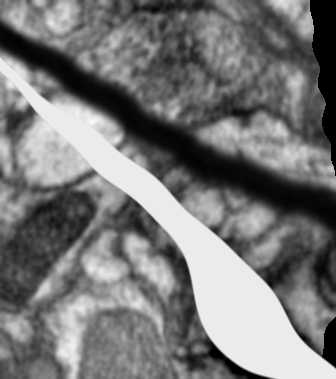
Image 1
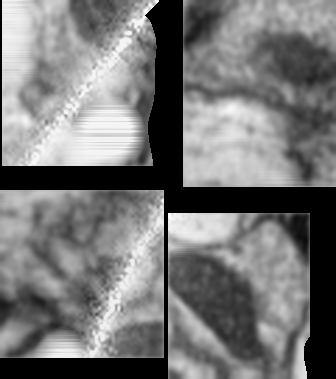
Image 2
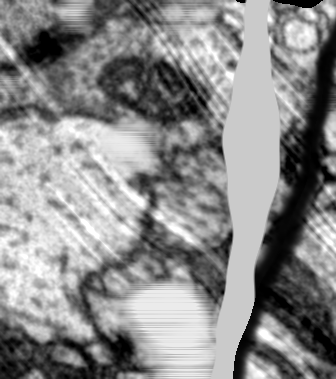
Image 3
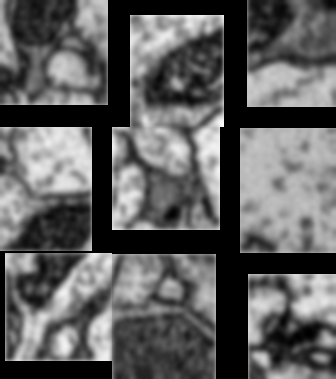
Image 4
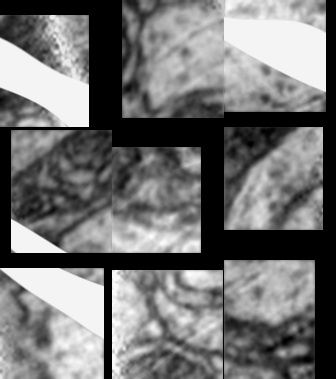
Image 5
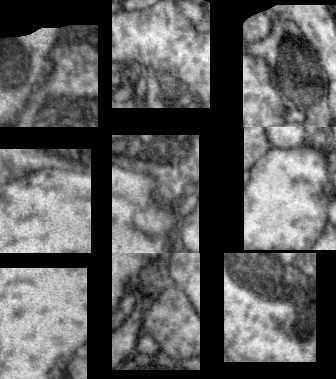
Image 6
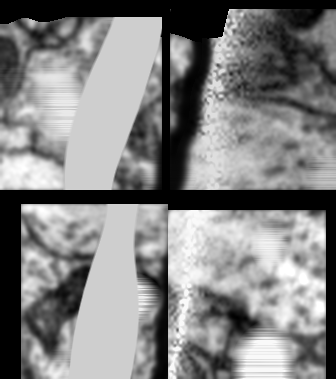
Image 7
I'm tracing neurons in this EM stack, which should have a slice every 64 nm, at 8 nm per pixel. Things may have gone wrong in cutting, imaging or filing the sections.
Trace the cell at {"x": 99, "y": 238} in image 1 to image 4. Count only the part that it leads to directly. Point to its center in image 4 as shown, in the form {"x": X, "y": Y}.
{"x": 141, "y": 269}

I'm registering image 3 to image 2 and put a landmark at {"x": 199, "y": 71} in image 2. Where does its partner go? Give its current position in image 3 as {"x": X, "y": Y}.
{"x": 39, "y": 90}

